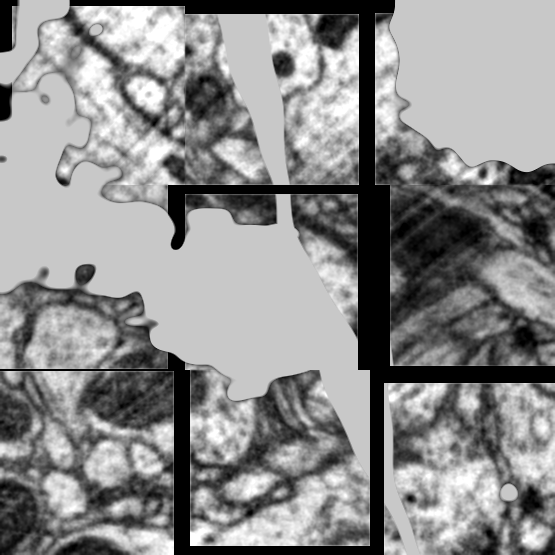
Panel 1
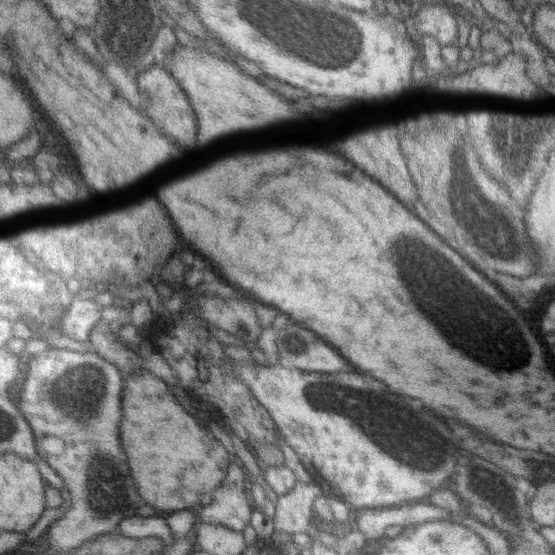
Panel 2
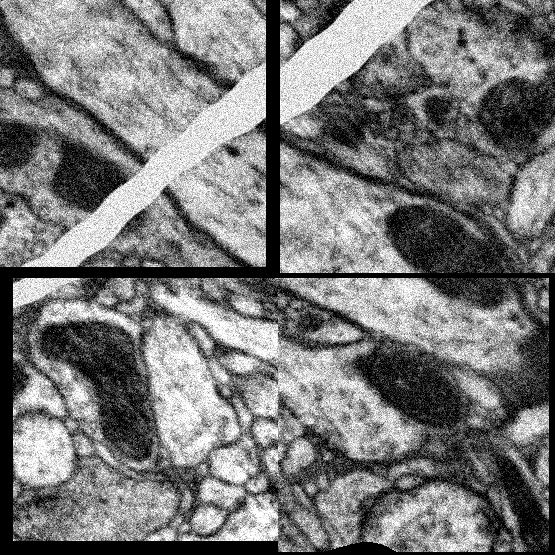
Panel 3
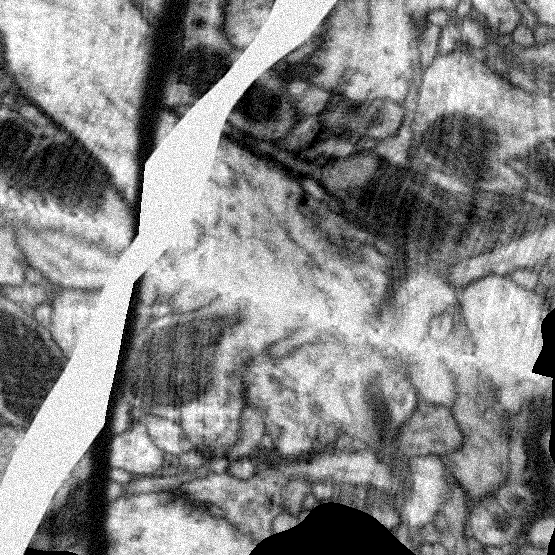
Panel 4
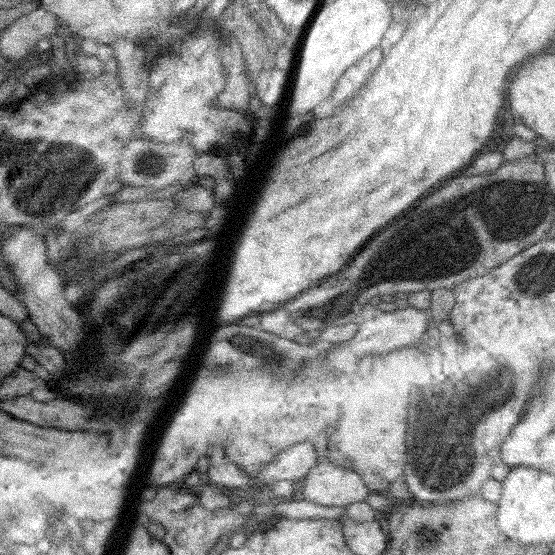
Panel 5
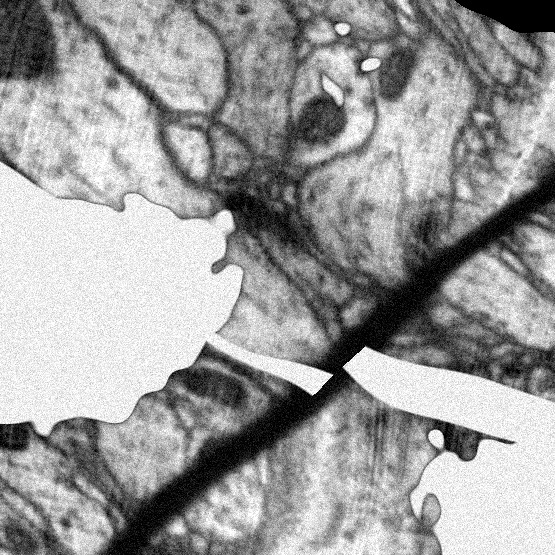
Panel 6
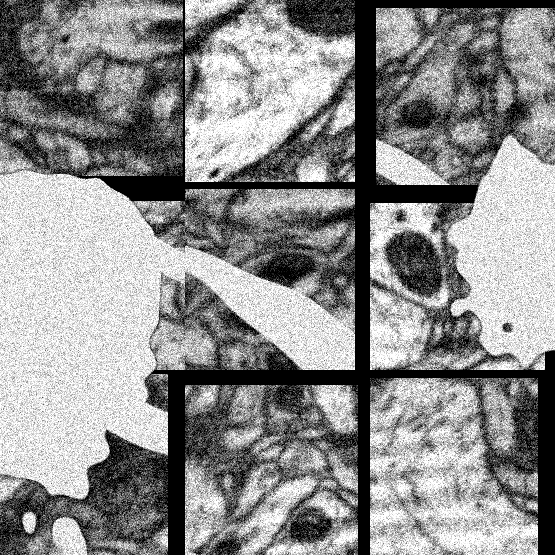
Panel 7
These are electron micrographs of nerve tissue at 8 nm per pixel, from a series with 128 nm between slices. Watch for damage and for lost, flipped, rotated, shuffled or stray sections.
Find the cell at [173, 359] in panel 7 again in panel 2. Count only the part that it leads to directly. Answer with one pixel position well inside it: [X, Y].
[15, 494]

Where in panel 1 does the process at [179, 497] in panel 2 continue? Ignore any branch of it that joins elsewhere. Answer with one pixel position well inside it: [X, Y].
[66, 345]

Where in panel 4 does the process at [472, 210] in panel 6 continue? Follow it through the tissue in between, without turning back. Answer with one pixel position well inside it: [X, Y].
[469, 118]

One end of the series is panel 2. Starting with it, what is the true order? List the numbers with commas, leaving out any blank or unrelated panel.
2, 3, 5, 4, 1, 6, 7

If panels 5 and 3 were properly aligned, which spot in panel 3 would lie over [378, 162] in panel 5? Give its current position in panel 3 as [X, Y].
[131, 97]

